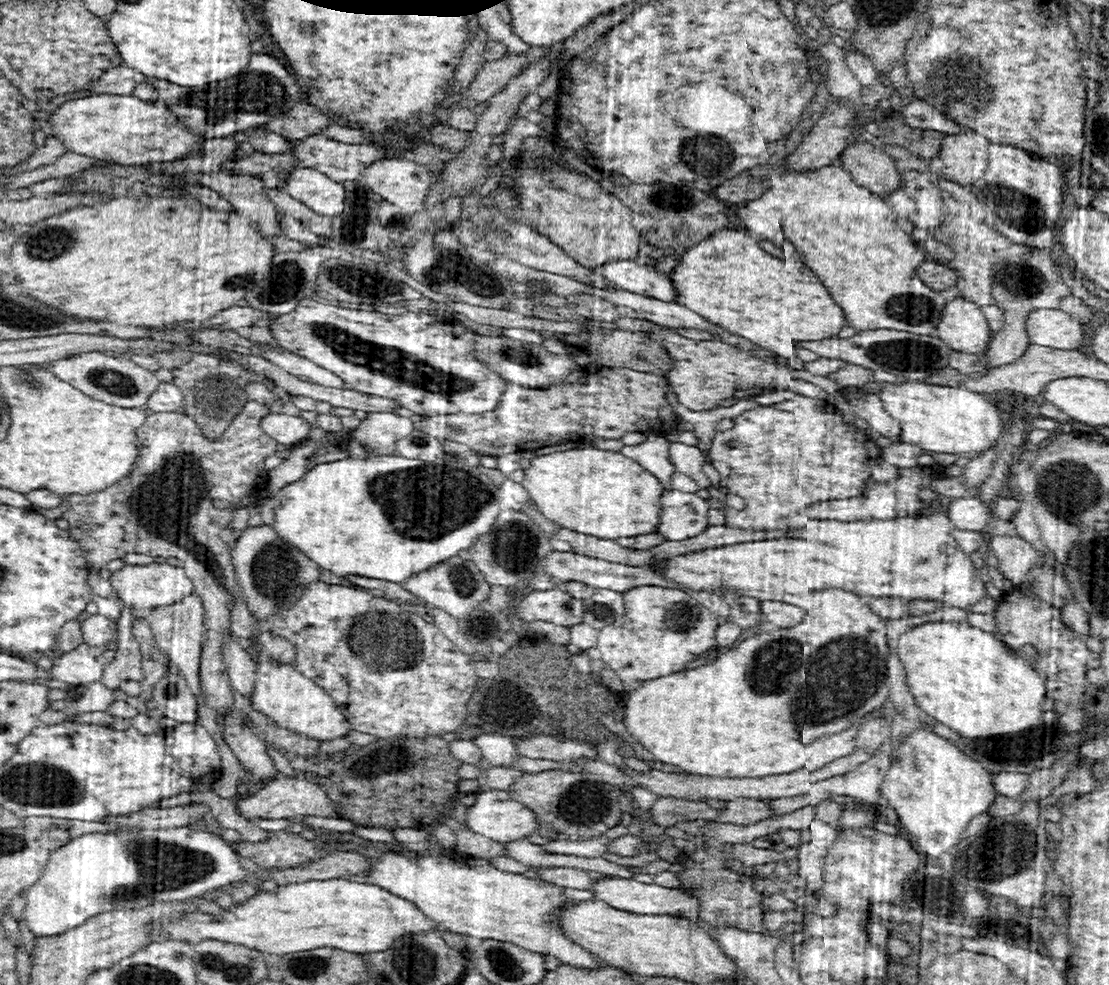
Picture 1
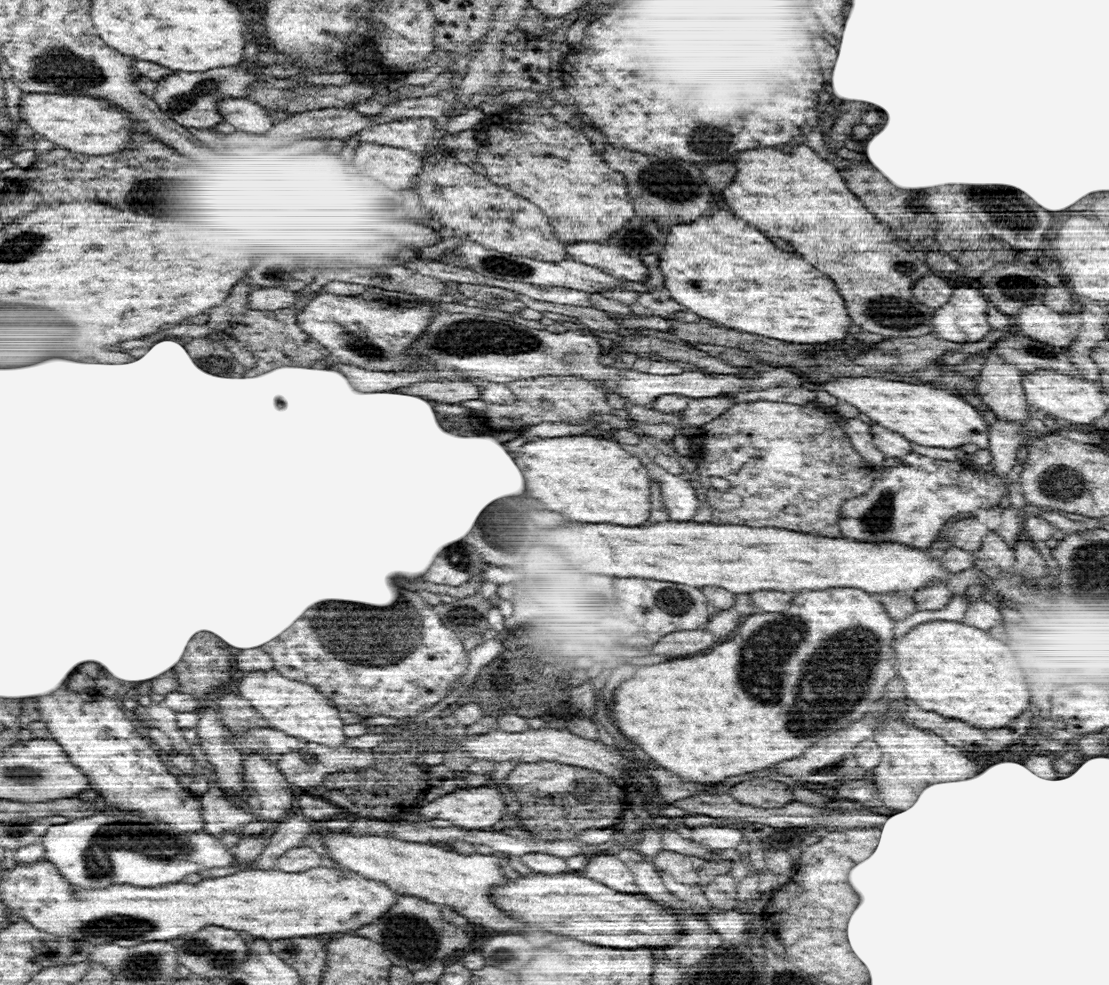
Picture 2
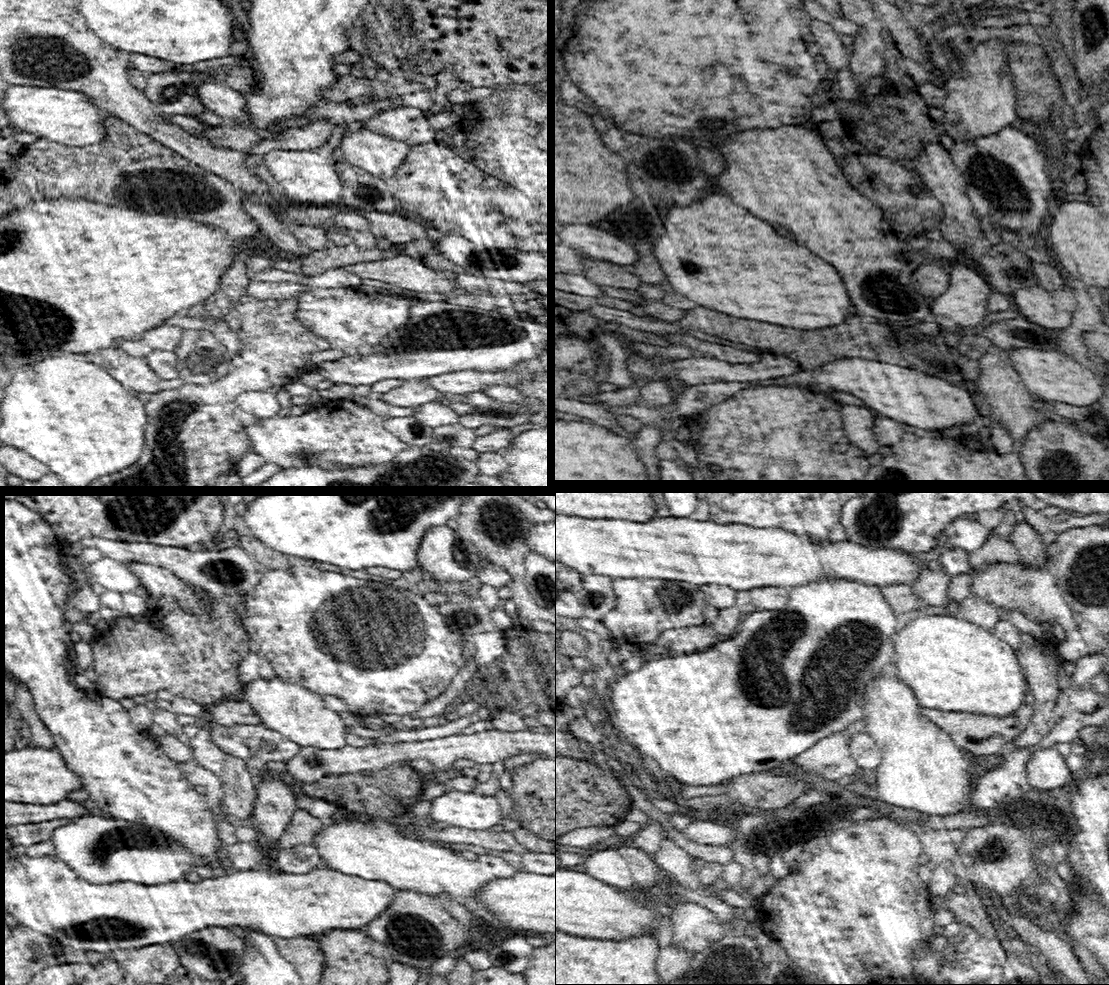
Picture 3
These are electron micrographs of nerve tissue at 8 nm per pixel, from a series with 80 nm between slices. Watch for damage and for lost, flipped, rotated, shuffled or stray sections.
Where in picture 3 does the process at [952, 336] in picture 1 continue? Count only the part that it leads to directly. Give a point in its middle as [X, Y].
[964, 305]

